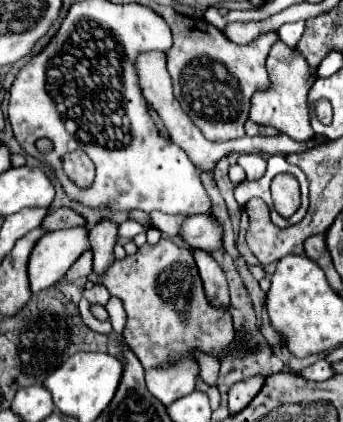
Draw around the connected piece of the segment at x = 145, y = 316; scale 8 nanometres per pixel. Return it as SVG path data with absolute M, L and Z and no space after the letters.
M168 237L156 245L140 247L136 255L116 259L102 275L90 273L88 279L104 285L110 295L120 297L124 303L128 321L122 335L146 369L164 365L170 357L190 355L194 347L220 355L220 349L226 349L234 337L232 315L212 309L204 301L204 287L200 285L192 251L172 243Z

